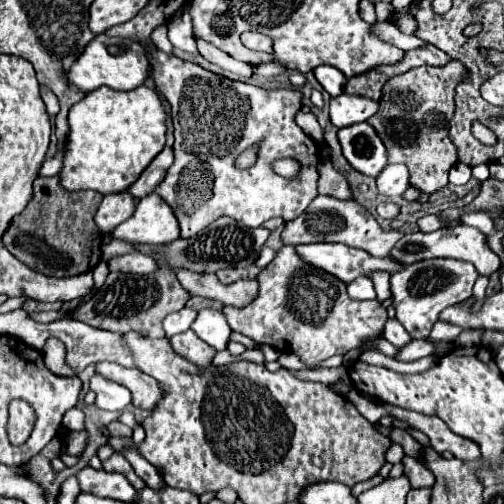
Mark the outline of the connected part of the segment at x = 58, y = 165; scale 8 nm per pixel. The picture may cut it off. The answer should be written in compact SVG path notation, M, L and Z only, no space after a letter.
M52 126L52 133L50 136L50 145L48 149L48 155L44 161L39 175L44 177L56 176L63 167L62 160L55 154L57 153L57 137L55 135L55 126Z

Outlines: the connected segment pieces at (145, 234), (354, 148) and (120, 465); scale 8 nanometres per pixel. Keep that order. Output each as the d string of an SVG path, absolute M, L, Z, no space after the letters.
M150 193L140 199L134 215L120 223L112 235L128 243L164 245L180 237L180 225L172 207L166 205L160 195Z
M356 123L338 131L338 139L348 163L364 173L378 177L388 165L386 147L370 123Z
M114 453L108 461L104 461L104 469L110 471L110 473L122 473L122 475L130 481L130 485L132 485L136 491L140 491L140 489L146 487L146 485L142 483L142 479L134 473L132 465L130 465L120 453Z

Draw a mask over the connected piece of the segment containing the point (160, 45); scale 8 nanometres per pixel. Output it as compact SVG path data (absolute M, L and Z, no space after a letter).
M166 26L157 27L152 32L151 39L158 50L164 51L169 55L174 55L172 49L173 46L168 39L167 32L168 30Z

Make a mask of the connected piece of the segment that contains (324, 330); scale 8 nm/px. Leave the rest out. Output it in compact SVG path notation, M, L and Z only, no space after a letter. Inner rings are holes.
M282 247L272 263L256 275L260 285L258 297L246 307L224 307L234 331L266 343L278 351L292 351L304 363L318 365L332 355L344 355L378 335L388 319L386 309L378 299L358 301L346 291L346 283L322 271L296 253L296 247ZM324 303L334 303L332 313L324 319Z

